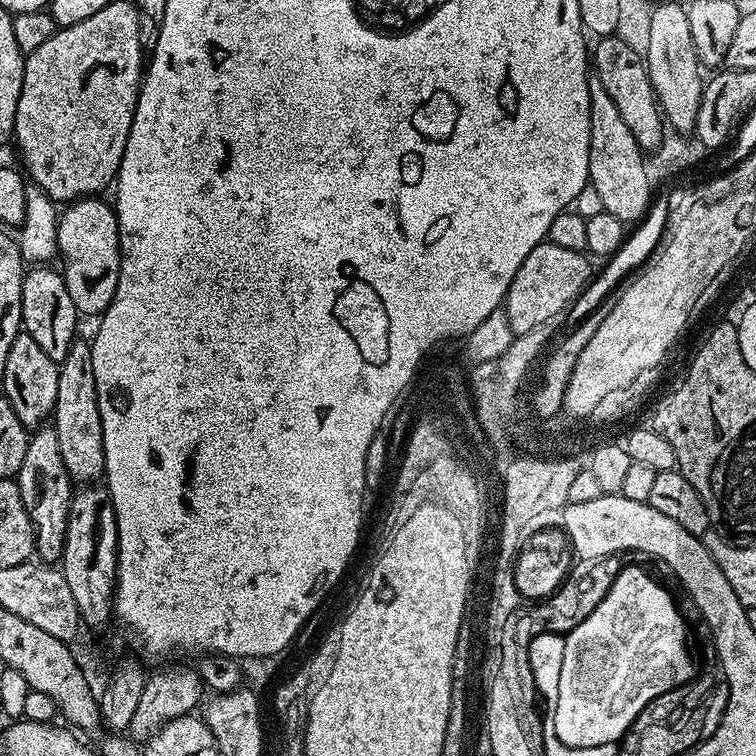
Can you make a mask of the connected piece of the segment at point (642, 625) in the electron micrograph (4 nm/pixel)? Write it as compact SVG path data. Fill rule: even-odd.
M641 565L626 566L615 576L613 582L607 585L601 602L584 621L573 627L564 636L561 673L559 674L558 690L556 691L554 722L555 736L566 746L574 749L600 748L607 744L617 743L623 739L624 733L631 726L634 718L654 698L668 693L672 689L685 687L694 674L694 662L686 644L686 624L678 612L673 598L644 570Z

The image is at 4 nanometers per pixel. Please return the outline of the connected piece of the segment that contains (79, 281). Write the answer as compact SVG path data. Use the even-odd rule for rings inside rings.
M85 198L71 201L68 209L60 212L58 222L58 256L64 259L62 275L66 290L74 301L77 313L102 314L118 290L120 273L120 224L116 221L116 209L104 198Z

